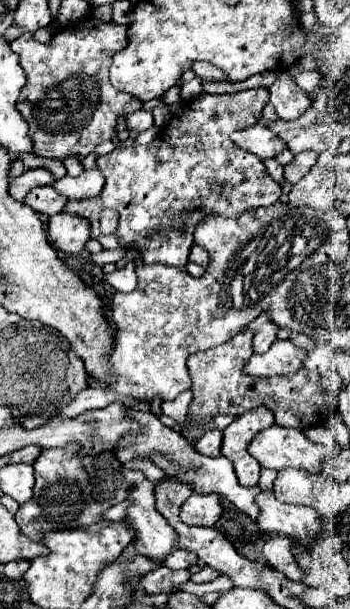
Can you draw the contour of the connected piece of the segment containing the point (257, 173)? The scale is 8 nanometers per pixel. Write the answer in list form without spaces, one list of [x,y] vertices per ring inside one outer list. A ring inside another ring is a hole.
[[[251,88],[237,94],[201,94],[185,104],[181,116],[175,116],[167,126],[167,136],[157,136],[147,146],[115,148],[105,156],[97,156],[97,168],[107,178],[99,196],[89,200],[69,200],[63,212],[77,214],[89,220],[91,238],[99,240],[104,249],[132,246],[141,250],[143,264],[165,264],[175,268],[185,268],[189,250],[193,246],[193,228],[203,220],[203,216],[215,212],[223,216],[239,216],[243,210],[271,206],[279,202],[281,186],[267,174],[263,162],[237,148],[231,134],[255,124],[261,118],[261,110],[269,100],[267,88]],[[111,208],[119,214],[117,230],[113,234],[101,234],[99,214]]]

